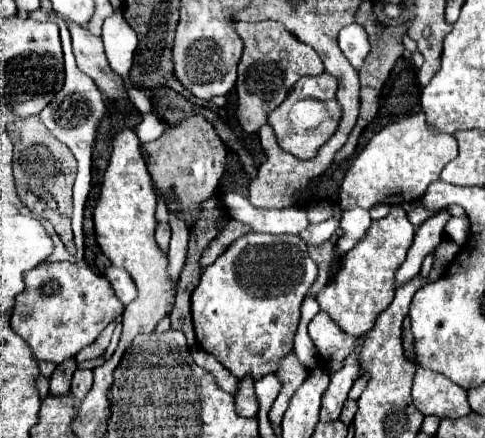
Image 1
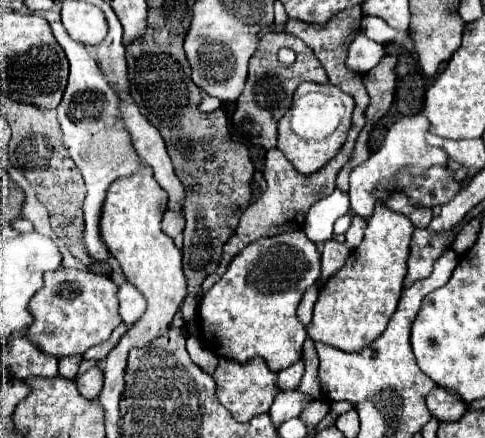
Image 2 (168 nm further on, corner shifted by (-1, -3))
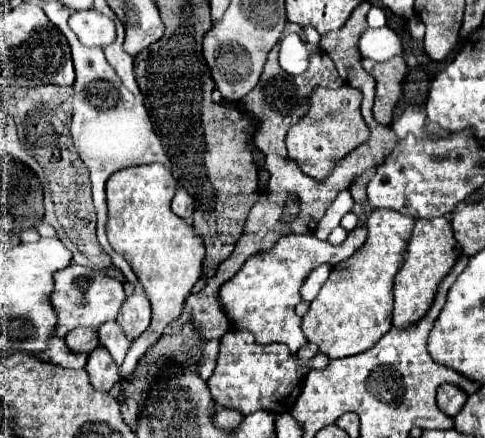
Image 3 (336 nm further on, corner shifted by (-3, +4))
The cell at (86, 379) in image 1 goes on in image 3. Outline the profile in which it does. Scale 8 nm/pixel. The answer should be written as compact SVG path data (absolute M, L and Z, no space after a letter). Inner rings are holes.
M102 347L94 349L88 355L88 363L86 363L86 373L90 377L90 385L98 391L110 391L112 385L120 379L118 375L118 365L114 363L114 359L110 357L110 353Z

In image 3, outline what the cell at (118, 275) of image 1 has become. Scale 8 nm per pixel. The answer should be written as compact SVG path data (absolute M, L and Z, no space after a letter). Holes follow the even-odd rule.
M136 287L134 293L124 301L124 305L118 313L118 323L130 339L138 337L140 333L144 333L148 329L148 325L150 325L150 301L140 287Z

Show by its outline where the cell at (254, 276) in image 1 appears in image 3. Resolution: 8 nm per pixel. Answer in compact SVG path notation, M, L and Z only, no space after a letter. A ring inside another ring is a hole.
M356 227L348 233L348 239L334 247L328 241L320 241L312 233L308 235L284 235L270 251L252 255L244 267L220 287L218 301L224 307L226 317L232 323L234 331L248 331L254 335L256 343L284 343L288 345L290 353L296 355L300 347L308 343L300 329L300 317L296 315L294 307L302 301L300 287L310 275L310 271L322 263L340 263L348 259L362 243L366 241L366 229Z

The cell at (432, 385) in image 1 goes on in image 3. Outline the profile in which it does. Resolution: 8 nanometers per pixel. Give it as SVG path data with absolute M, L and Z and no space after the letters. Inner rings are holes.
M442 385L438 389L438 395L436 395L436 401L438 401L438 407L448 415L448 417L454 417L462 405L466 403L466 393L460 391L456 385Z

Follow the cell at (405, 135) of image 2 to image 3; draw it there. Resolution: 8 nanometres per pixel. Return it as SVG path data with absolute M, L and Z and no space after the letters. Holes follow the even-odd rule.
M408 109L404 111L394 123L392 129L398 135L398 139L406 137L408 133L414 133L416 137L424 137L424 121L426 121L426 113L424 111L416 111L416 109Z

